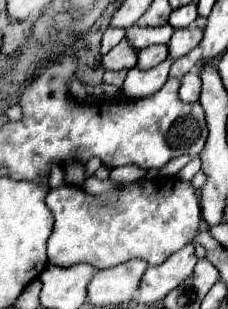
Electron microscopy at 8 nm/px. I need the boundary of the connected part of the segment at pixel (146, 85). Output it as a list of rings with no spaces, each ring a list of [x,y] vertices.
[[[171,58],[163,60],[159,66],[153,66],[149,70],[137,70],[129,72],[123,82],[123,92],[129,98],[147,98],[155,94],[167,80],[171,68]]]

